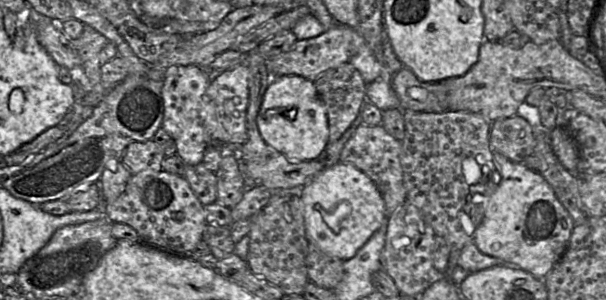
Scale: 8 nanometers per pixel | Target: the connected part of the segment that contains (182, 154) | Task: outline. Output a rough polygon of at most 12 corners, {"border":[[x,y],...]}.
{"border":[[197,65],[162,82],[161,128],[185,165],[229,145]]}

